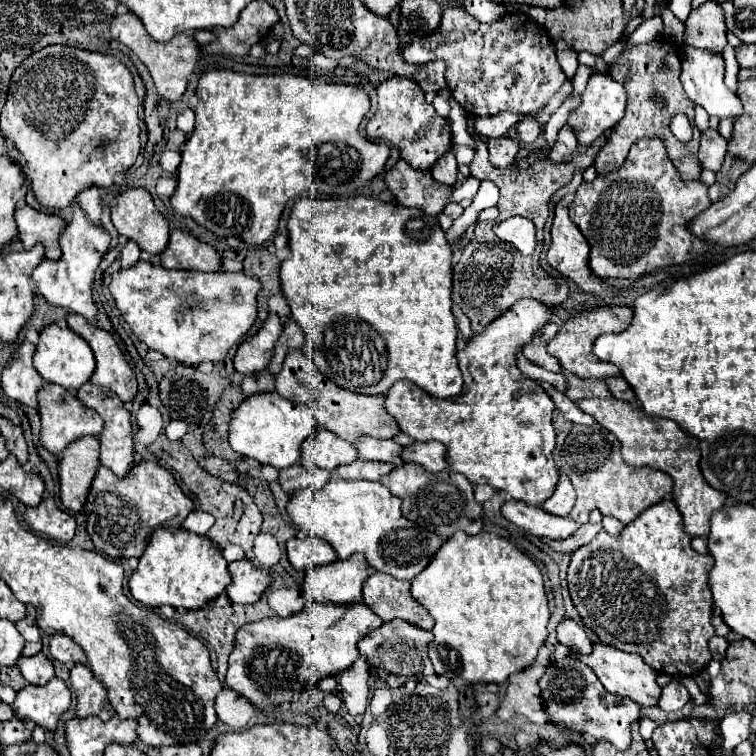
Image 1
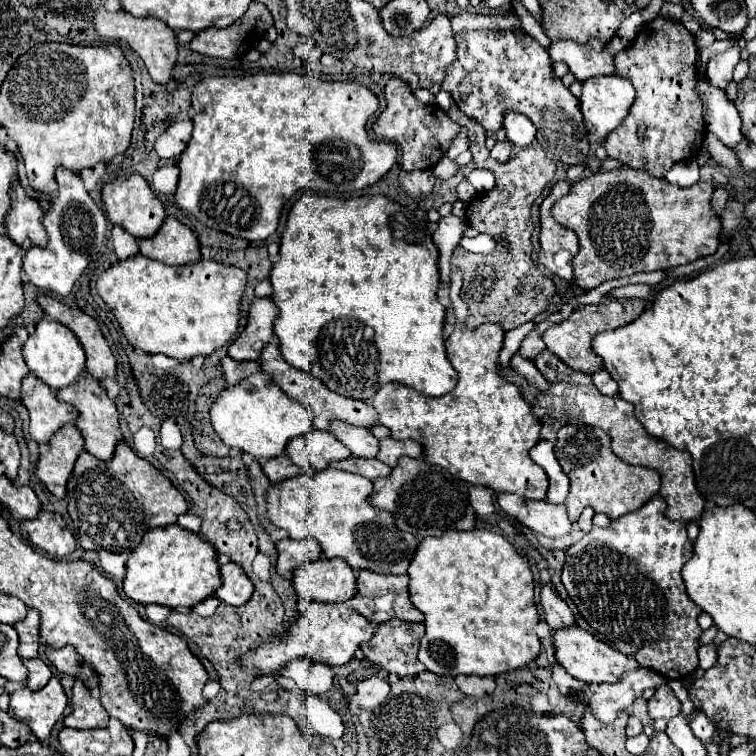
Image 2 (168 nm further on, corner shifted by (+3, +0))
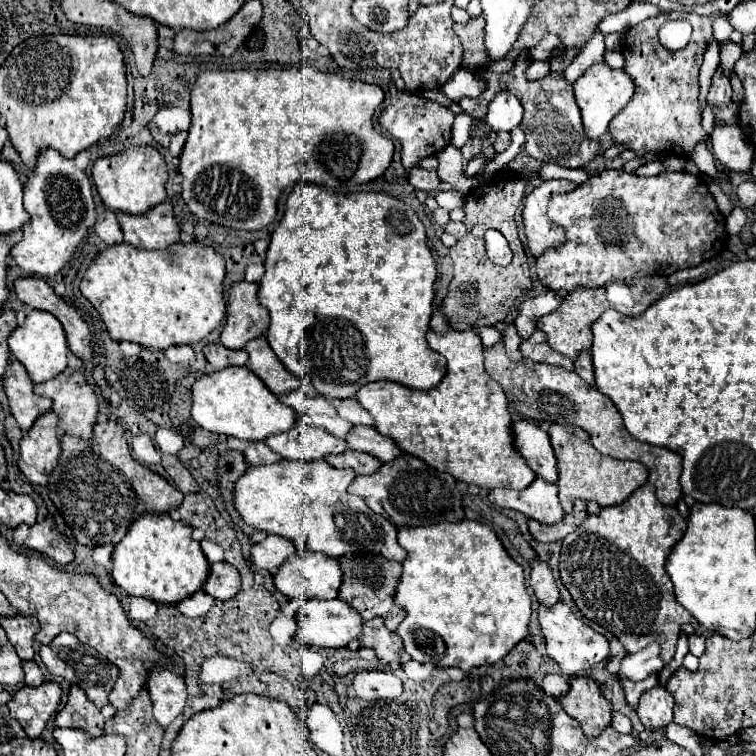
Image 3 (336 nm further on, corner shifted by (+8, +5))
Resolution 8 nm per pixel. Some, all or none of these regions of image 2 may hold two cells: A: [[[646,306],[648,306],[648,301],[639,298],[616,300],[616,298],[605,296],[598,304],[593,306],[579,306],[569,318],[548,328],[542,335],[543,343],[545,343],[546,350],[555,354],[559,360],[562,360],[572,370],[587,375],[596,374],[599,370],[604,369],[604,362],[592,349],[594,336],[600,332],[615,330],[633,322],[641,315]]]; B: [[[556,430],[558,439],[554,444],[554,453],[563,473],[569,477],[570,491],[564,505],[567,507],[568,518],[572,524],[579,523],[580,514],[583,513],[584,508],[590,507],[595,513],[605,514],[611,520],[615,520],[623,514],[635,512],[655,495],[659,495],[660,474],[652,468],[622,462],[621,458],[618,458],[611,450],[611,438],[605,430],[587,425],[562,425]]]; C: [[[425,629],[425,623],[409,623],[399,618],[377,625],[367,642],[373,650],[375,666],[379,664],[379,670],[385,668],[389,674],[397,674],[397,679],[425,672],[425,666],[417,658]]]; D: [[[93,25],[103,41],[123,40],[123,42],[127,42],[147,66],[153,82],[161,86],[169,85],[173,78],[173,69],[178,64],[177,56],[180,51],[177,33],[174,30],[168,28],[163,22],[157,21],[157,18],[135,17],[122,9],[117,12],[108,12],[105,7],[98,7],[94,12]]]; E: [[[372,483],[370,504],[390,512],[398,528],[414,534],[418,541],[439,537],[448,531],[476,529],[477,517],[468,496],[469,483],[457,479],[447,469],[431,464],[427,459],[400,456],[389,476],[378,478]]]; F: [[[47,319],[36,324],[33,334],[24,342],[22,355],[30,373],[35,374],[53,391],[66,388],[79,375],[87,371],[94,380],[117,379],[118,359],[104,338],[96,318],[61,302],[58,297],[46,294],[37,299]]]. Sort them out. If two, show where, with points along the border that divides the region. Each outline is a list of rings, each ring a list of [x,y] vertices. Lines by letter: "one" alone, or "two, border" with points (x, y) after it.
A: one
B: one
C: one
D: one
E: one
F: two, border (47, 318), (62, 323), (76, 337), (84, 351), (86, 370)

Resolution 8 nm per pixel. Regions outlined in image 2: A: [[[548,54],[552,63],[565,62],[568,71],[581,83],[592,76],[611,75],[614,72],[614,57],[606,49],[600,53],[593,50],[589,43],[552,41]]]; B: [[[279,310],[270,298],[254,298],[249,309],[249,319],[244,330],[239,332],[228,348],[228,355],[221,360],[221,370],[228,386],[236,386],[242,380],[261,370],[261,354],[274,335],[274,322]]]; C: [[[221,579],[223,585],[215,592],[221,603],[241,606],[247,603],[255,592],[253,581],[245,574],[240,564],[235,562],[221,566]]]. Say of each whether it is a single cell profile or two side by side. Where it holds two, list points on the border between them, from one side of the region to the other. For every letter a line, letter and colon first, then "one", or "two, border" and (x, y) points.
A: one
B: two, border (227, 355), (238, 361), (259, 360)
C: one

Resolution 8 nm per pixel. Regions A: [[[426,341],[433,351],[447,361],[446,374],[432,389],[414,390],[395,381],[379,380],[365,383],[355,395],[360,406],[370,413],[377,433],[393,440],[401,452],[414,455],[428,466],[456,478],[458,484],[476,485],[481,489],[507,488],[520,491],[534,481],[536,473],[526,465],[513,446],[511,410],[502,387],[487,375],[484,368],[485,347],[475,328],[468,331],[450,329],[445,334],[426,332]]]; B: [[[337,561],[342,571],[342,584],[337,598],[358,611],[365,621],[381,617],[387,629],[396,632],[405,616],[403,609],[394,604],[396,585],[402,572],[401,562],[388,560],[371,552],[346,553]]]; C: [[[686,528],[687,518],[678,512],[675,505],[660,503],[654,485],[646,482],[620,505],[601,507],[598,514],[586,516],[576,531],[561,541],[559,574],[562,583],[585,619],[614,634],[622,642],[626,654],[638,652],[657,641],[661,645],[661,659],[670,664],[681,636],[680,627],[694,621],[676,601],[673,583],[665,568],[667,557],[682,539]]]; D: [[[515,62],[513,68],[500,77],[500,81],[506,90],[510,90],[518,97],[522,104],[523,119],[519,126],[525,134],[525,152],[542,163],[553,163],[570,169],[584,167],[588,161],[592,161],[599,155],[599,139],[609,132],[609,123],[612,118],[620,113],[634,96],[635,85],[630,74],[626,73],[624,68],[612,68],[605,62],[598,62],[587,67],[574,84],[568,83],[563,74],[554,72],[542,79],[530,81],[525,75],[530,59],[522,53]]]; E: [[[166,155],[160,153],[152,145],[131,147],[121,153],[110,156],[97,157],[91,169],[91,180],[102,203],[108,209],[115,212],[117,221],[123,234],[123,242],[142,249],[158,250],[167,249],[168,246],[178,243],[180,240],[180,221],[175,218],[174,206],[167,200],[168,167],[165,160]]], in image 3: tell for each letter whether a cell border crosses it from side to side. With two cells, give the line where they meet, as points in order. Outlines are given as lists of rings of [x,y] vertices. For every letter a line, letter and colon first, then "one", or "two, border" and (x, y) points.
A: one
B: one
C: one
D: two, border (573, 84), (574, 100), (579, 108), (583, 130), (590, 138), (598, 140)
E: two, border (166, 200), (158, 202), (138, 214), (124, 210), (117, 210), (115, 212)

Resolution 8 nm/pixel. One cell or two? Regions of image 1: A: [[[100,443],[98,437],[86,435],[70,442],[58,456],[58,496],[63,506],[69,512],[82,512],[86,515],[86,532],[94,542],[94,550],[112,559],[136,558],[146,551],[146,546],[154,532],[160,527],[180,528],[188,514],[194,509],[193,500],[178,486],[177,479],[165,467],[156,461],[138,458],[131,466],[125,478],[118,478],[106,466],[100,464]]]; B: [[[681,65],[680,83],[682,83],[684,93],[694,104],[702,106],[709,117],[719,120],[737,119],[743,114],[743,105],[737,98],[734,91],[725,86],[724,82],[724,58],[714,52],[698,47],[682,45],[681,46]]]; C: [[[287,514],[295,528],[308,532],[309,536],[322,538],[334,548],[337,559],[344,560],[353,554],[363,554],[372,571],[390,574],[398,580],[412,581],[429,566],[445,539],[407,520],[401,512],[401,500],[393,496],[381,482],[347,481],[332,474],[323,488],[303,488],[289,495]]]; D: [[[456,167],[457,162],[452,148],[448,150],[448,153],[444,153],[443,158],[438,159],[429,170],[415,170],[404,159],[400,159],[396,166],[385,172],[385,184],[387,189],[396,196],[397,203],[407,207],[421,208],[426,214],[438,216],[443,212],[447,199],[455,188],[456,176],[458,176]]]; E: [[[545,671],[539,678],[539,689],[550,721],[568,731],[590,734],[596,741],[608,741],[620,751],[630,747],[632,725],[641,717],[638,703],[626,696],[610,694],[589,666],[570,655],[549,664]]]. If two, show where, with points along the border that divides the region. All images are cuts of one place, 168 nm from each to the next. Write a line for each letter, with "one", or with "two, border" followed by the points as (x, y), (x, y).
A: two, border (101, 465), (93, 475), (82, 511)
B: one
C: one
D: two, border (430, 169), (431, 175), (439, 183), (442, 183), (451, 190)
E: one

